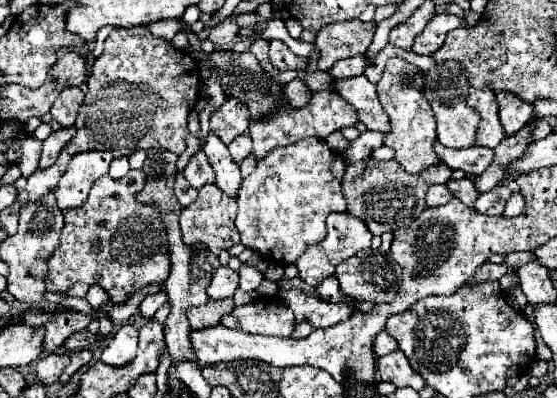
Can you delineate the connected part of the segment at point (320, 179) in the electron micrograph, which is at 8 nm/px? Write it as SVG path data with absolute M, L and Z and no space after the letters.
M321 138L273 148L257 162L253 174L241 182L237 196L239 212L235 218L241 244L277 262L293 264L309 244L323 240L327 216L347 210L341 194L343 174L345 162Z

